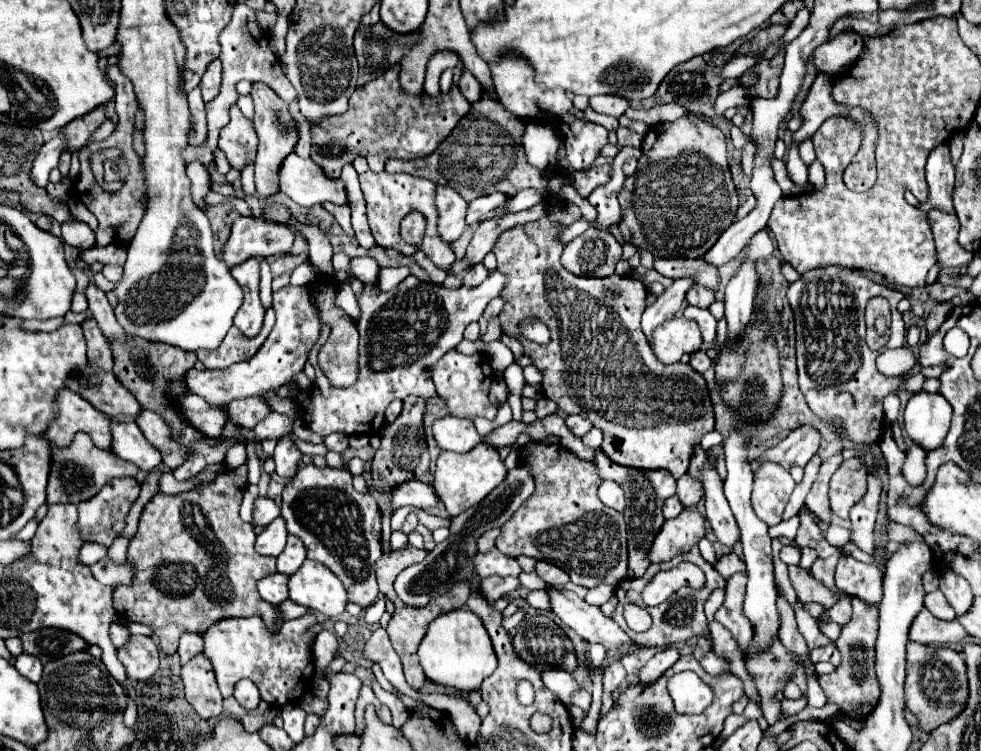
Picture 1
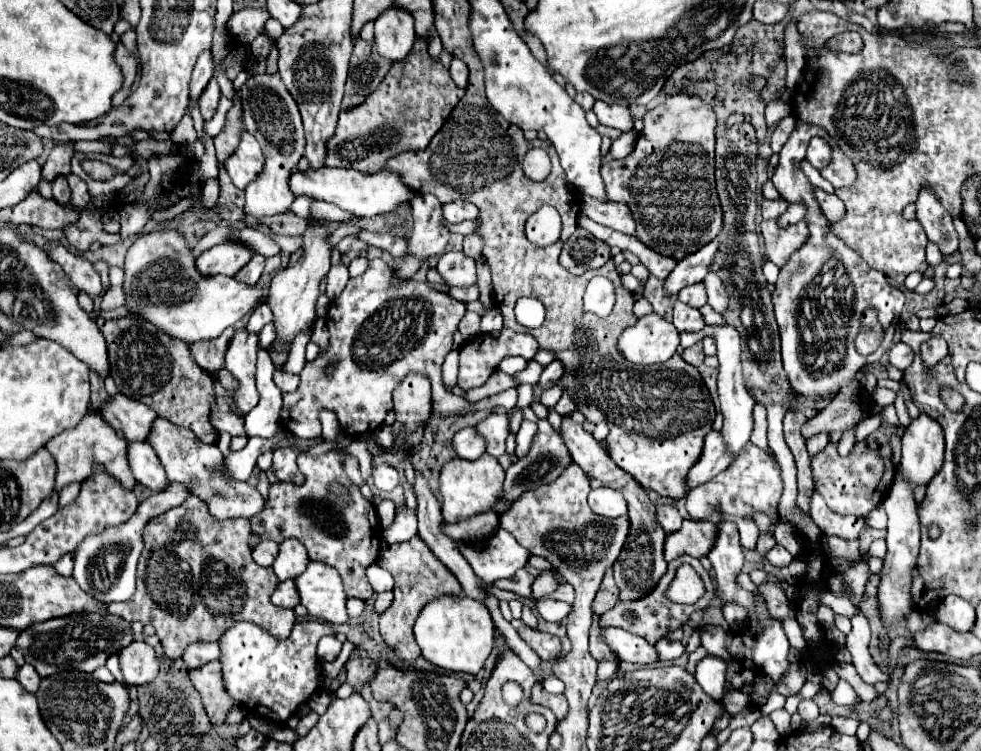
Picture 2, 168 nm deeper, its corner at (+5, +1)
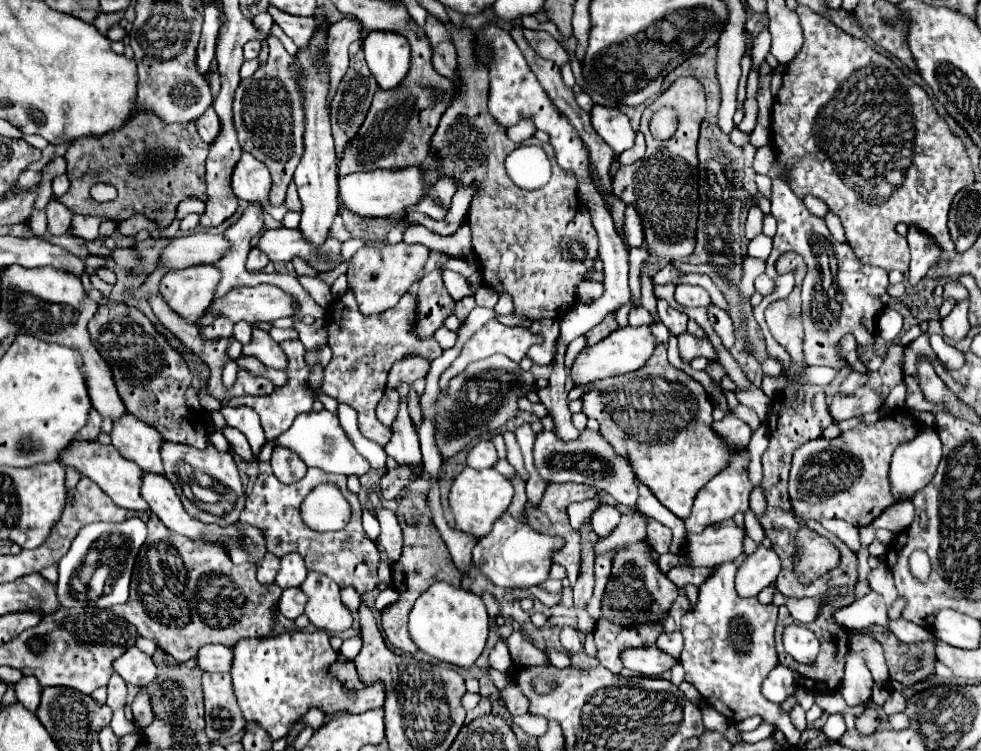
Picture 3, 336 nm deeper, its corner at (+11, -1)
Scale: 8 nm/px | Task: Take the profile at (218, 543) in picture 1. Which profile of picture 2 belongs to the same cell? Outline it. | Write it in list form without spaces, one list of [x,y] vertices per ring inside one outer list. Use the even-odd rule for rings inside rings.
[[[190,496],[184,504],[170,508],[148,522],[144,530],[144,550],[138,562],[138,590],[128,602],[108,604],[108,610],[126,618],[128,622],[152,624],[168,658],[180,658],[186,646],[194,642],[218,642],[220,636],[240,620],[254,622],[278,640],[286,640],[296,622],[296,614],[294,610],[278,608],[270,602],[270,596],[280,580],[272,568],[262,568],[252,560],[248,538],[250,522],[246,518],[214,522],[206,510],[206,504],[200,502],[200,498]]]

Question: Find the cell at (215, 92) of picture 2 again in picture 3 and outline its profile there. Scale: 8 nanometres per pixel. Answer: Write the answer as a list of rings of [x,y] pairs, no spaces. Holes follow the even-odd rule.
[[[208,108],[208,112],[204,112],[204,116],[200,116],[200,120],[196,120],[194,124],[196,124],[196,130],[198,130],[200,138],[202,138],[206,144],[214,142],[214,138],[216,138],[218,132],[220,132],[220,120],[218,120],[214,108]]]

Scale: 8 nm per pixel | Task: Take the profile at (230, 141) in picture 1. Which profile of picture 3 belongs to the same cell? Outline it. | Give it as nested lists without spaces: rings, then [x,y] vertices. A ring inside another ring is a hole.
[[[242,152],[240,162],[234,166],[232,172],[232,190],[238,198],[248,200],[248,202],[260,202],[264,204],[266,212],[272,214],[272,218],[282,220],[284,214],[288,212],[285,203],[272,208],[268,204],[268,192],[270,192],[270,172],[266,164],[256,160],[250,152]]]

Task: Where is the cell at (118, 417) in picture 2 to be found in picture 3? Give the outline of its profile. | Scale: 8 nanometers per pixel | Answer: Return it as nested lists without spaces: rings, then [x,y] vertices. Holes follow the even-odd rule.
[[[126,412],[120,420],[114,422],[112,428],[112,444],[114,448],[128,460],[134,460],[142,470],[162,474],[162,460],[160,460],[160,442],[162,436],[144,420]]]

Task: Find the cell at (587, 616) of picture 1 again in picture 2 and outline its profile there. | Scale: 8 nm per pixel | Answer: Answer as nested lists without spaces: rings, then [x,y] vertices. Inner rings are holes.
[[[602,630],[604,642],[618,652],[618,658],[632,664],[654,664],[658,662],[658,652],[644,638],[638,638],[624,630]]]

